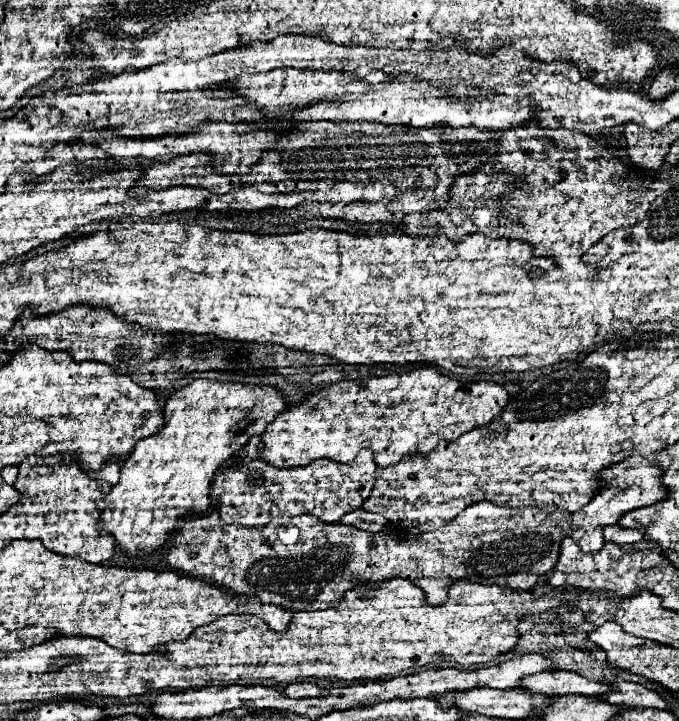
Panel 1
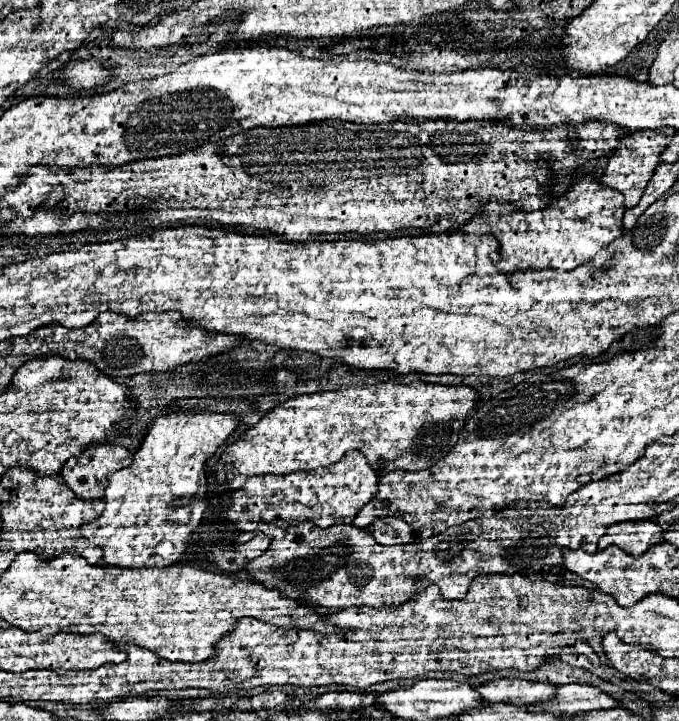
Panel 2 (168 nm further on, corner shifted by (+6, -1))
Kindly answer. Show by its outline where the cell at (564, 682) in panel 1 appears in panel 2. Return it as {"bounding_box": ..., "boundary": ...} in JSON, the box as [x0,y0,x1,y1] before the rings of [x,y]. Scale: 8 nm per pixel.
{"bounding_box":[476,679,558,705],"boundary":[[[494,679],[478,685],[476,691],[484,703],[512,703],[512,705],[534,705],[554,697],[558,687],[550,683],[534,683],[524,679]]]}

